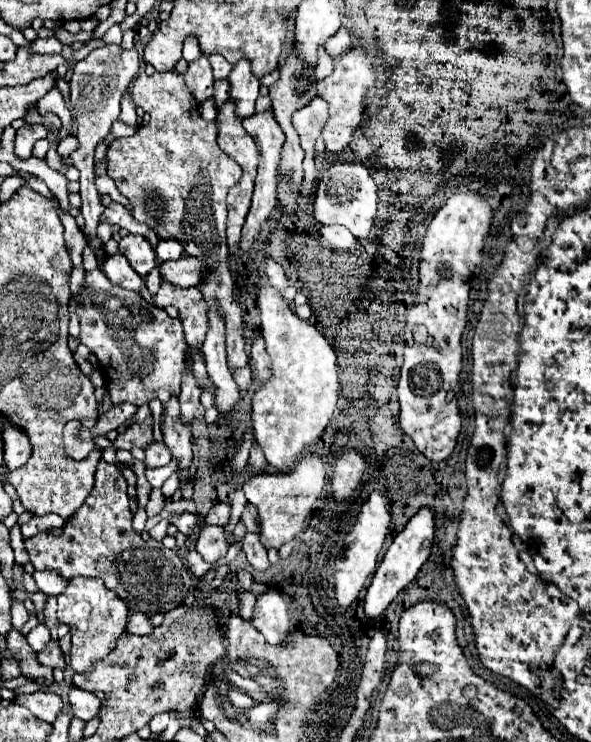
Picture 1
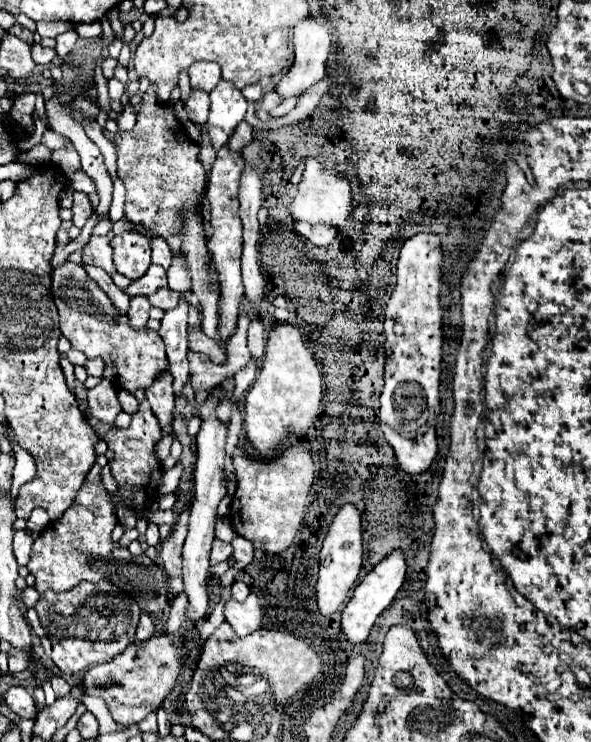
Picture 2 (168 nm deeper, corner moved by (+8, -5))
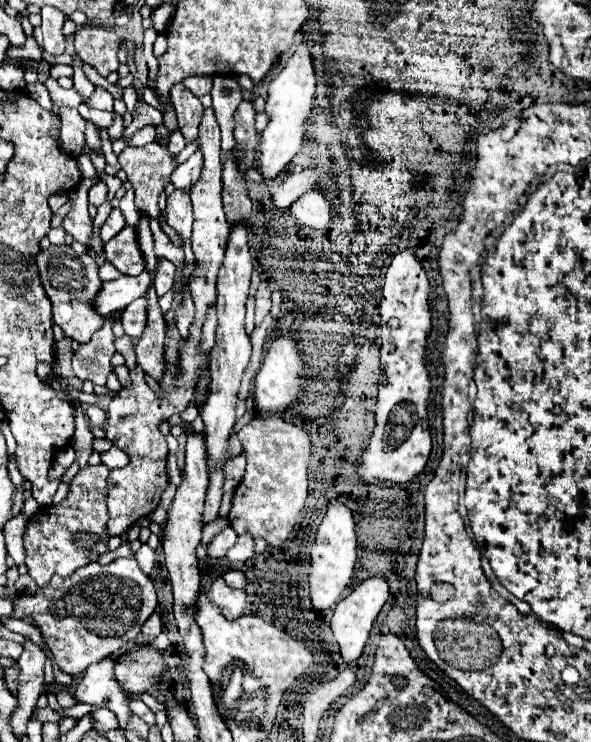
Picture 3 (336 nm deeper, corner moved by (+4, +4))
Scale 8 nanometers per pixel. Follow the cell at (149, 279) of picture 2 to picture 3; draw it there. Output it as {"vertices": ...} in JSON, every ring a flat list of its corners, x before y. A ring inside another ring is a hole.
{"vertices":[[142,271,136,277,120,275,118,279,104,283,100,295,96,297,96,307,100,307,102,315,108,315,116,309,124,309,134,299,144,297,150,283,152,283,152,275,148,271]]}

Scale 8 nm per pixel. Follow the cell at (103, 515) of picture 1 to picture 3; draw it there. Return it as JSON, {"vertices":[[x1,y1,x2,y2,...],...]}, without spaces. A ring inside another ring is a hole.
{"vertices":[[90,465,80,471,72,483,70,493,60,505,40,507,38,513,28,521,24,547,26,547,26,567,28,575,38,587,44,587,56,573,60,577,72,575,78,567,98,561,102,553,108,551,108,507,106,507,106,477,110,469,100,465]]}

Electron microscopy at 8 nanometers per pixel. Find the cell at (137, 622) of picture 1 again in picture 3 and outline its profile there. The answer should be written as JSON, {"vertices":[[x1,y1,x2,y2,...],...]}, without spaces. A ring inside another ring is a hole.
{"vertices":[[154,613,154,615,144,623,142,633,144,633,144,635,148,635,148,637,156,637,156,635,160,633,160,629,162,629,162,621,160,621,158,613]]}

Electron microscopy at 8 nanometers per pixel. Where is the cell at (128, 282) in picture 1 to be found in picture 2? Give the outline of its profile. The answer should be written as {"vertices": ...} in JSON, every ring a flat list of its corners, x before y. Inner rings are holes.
{"vertices":[[90,236,82,250,82,264,100,266,108,274,114,274,114,262,112,262,112,246,108,236]]}

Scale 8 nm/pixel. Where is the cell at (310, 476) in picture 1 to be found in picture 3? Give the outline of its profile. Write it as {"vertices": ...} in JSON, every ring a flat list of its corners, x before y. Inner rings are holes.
{"vertices":[[254,417,238,431,238,439,248,467,234,491,228,515,230,527,236,533,262,537,272,547,282,547,292,535,308,497,308,461,312,451,308,433,280,417]]}

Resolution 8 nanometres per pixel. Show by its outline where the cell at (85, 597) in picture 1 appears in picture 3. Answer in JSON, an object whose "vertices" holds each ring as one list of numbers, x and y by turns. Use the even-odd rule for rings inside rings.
{"vertices":[[130,557,116,559,108,565,88,563,88,567,80,567,80,571,74,571,70,577,54,575,36,595,20,595,20,601,14,603,14,617,32,617,42,629,42,637,54,653,58,667,68,675,80,675,90,663,124,653,156,605,154,583,138,567,136,559]]}

